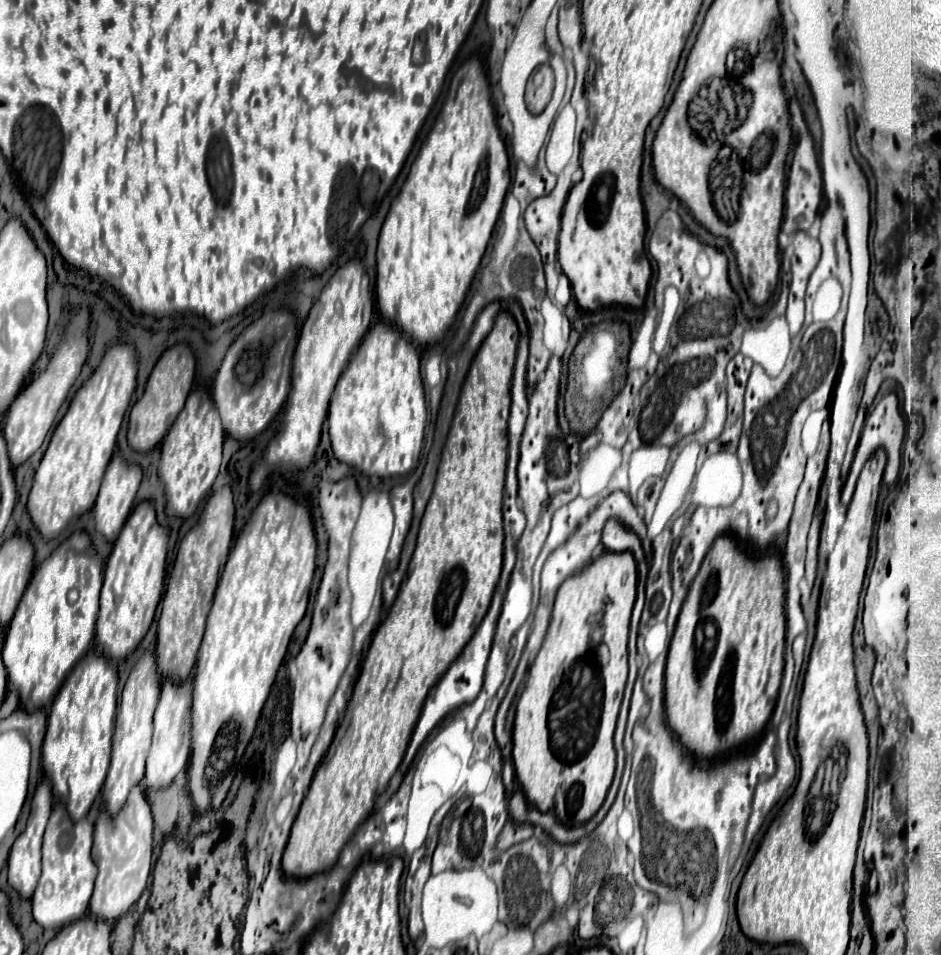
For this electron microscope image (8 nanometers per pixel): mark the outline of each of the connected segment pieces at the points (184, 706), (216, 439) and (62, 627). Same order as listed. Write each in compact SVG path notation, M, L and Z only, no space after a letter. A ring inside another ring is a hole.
M184 683L184 687L162 687L160 701L154 713L154 737L152 747L146 761L146 775L144 785L150 789L168 787L174 777L186 767L190 755L190 709L192 709L192 683Z
M192 391L186 407L170 427L164 443L162 457L158 463L158 475L164 485L166 495L166 515L188 519L192 517L206 493L210 493L220 465L222 465L222 443L224 443L224 427L220 415L206 391Z
M74 533L36 569L8 625L2 651L8 683L18 691L20 705L26 711L50 705L74 665L88 653L94 639L101 589L102 565L90 547L88 533ZM72 589L78 591L76 601L68 599Z

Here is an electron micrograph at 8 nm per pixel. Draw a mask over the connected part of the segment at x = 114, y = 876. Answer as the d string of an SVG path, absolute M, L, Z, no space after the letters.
M140 785L132 789L128 803L116 819L110 819L106 811L100 811L94 827L94 859L98 865L98 877L90 899L90 913L96 919L116 923L136 905L148 885L152 869L152 813Z

